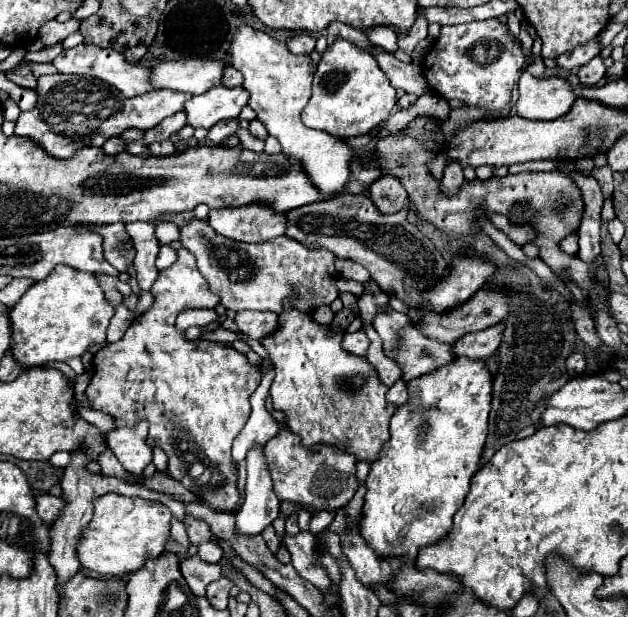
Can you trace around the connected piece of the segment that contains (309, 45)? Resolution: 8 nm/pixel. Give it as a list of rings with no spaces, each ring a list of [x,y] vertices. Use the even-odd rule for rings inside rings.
[[[301,32],[301,34],[297,34],[297,36],[293,36],[293,38],[287,40],[287,48],[289,48],[291,52],[295,52],[295,54],[309,56],[309,54],[315,50],[315,40],[313,40],[311,34]]]

